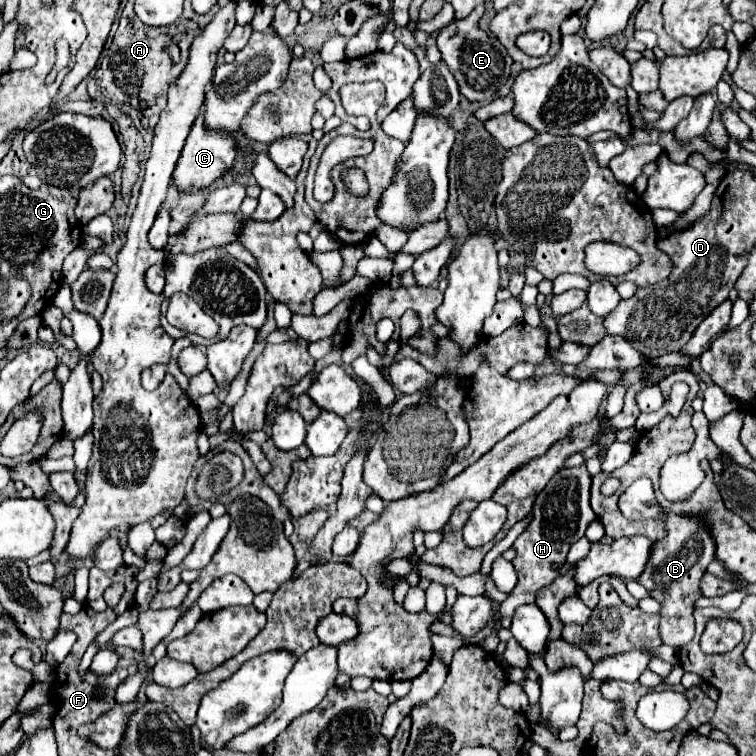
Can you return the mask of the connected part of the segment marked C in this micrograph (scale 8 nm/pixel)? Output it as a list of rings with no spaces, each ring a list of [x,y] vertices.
[[[198,116],[190,128],[190,134],[186,138],[186,144],[182,148],[182,154],[176,162],[174,170],[174,182],[176,188],[190,190],[190,192],[200,192],[208,188],[214,180],[224,176],[236,158],[236,142],[232,136],[228,136],[224,130],[212,130],[204,124],[204,116]]]

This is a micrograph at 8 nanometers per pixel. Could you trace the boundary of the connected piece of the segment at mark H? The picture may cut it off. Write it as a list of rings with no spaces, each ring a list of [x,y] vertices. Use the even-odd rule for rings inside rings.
[[[560,470],[556,480],[550,480],[542,496],[538,496],[534,504],[534,520],[532,524],[518,536],[514,542],[516,558],[512,560],[512,566],[518,574],[516,588],[508,594],[504,602],[500,602],[500,616],[512,616],[514,610],[522,604],[532,604],[536,598],[536,592],[544,586],[548,586],[560,572],[560,568],[566,562],[566,554],[570,546],[584,536],[588,524],[596,520],[596,514],[590,508],[590,480],[580,478],[578,474],[570,470]],[[564,472],[564,476],[562,476]],[[558,490],[558,492],[556,492]]]

